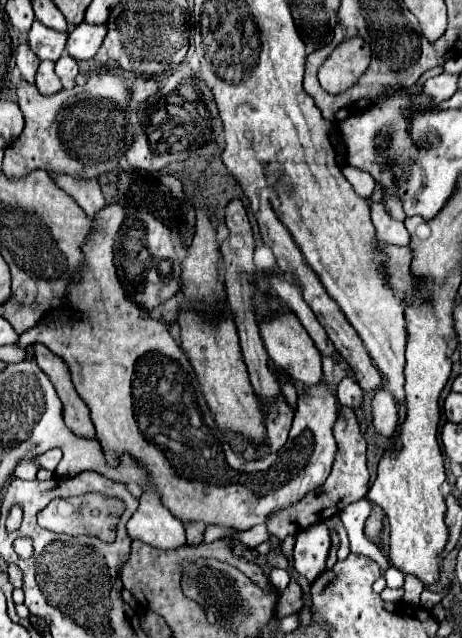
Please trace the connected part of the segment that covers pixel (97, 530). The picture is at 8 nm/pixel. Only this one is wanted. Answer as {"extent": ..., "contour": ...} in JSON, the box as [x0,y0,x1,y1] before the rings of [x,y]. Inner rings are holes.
{"extent":[39,494,124,542],"contour":[[[85,494],[79,498],[57,498],[53,500],[43,514],[39,514],[39,524],[47,530],[53,532],[63,532],[69,536],[95,536],[103,542],[113,542],[115,540],[115,526],[117,526],[117,514],[124,511],[124,503],[117,498],[103,498],[101,494]],[[119,505],[119,512],[115,512],[115,507]]]}

